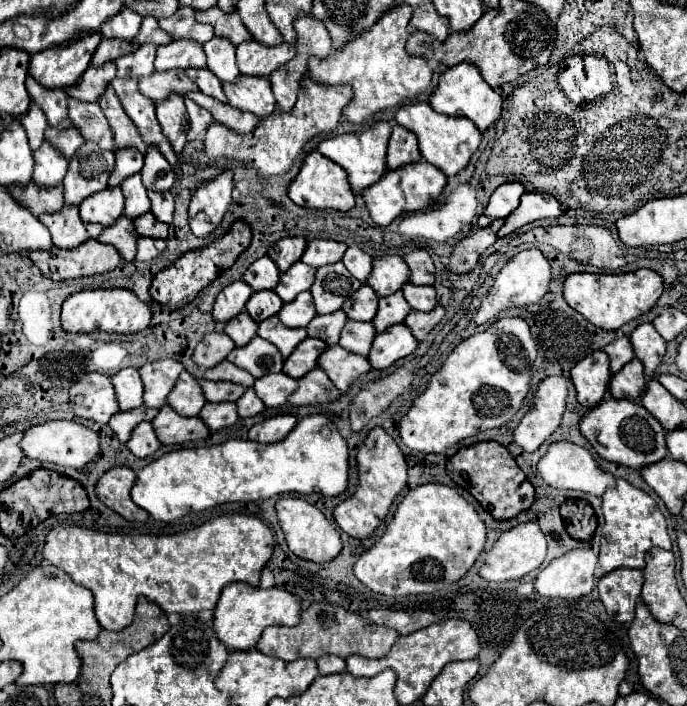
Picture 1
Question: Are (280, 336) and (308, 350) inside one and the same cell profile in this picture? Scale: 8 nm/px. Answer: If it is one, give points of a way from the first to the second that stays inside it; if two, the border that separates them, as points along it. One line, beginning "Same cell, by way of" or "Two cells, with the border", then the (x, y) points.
Two cells, with the border (284, 360), (287, 360), (291, 353), (299, 346), (299, 343), (305, 341), (308, 336)

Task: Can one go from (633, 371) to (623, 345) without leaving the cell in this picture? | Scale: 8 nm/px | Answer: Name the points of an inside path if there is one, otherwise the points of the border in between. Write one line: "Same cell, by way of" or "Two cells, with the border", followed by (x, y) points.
Two cells, with the border (612, 374), (621, 371), (621, 369), (623, 369), (623, 367), (625, 367), (625, 365), (629, 363), (629, 361), (632, 361), (635, 358)

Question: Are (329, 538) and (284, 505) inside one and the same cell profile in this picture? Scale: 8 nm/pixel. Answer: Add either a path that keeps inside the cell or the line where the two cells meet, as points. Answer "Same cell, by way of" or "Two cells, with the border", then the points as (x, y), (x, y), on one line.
Same cell, by way of (311, 534), (293, 510)

